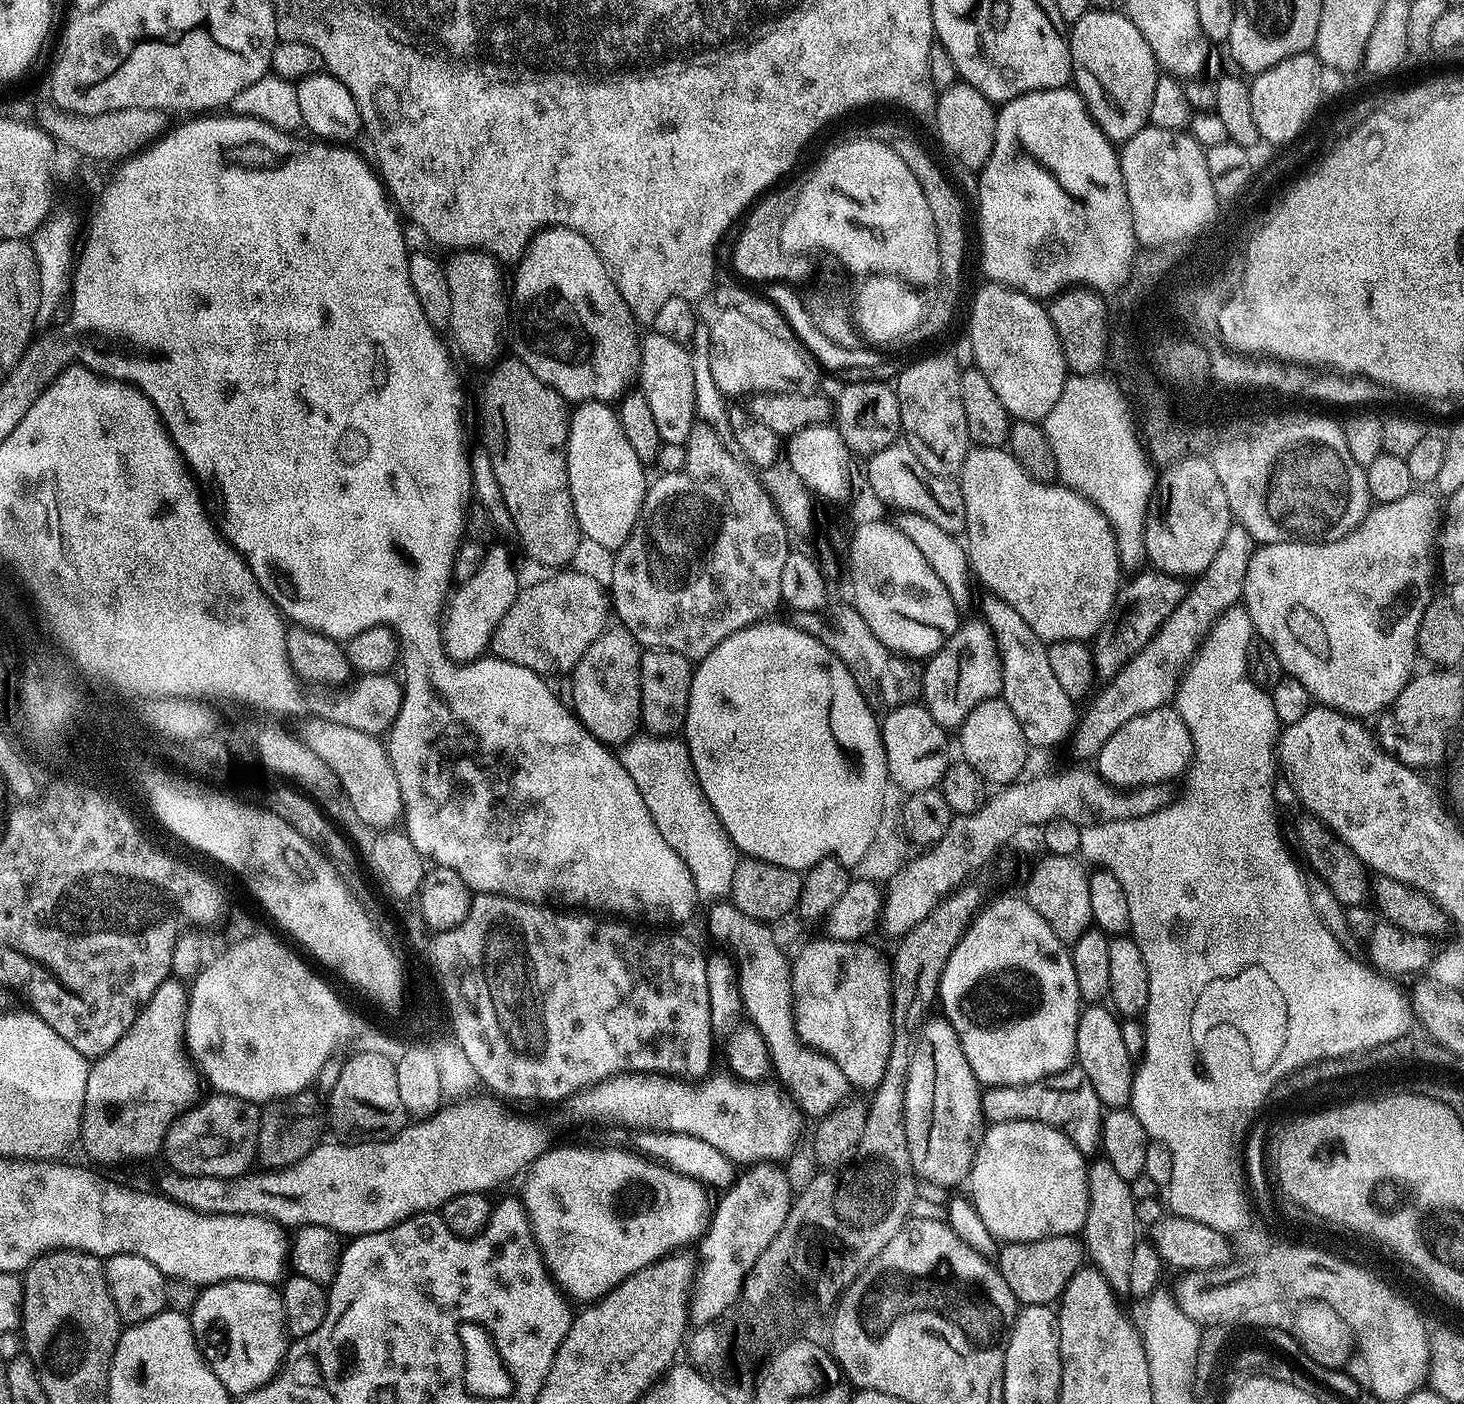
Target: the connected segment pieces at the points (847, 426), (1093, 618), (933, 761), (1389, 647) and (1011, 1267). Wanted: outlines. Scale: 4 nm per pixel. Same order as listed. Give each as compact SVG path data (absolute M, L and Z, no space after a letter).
M856 380L848 384L834 400L834 426L842 434L849 453L856 452L861 458L878 454L886 446L901 439L900 407L895 387L891 383L883 384L880 380Z
M973 447L969 451L966 462L962 466L958 483L962 490L962 502L966 502L966 547L968 550L968 567L972 569L973 577L980 580L988 587L987 591L993 596L997 596L1006 606L1014 606L1018 614L1022 614L1022 619L1038 638L1042 638L1048 644L1057 644L1063 640L1078 640L1088 642L1096 635L1096 631L1108 621L1112 614L1112 607L1116 601L1116 592L1122 583L1122 565L1120 555L1116 550L1116 536L1112 529L1108 527L1108 520L1096 509L1084 496L1079 496L1073 488L1065 488L1059 483L1038 484L1035 480L1024 473L1020 463L1012 457L1012 453L1004 448L982 448Z
M920 702L903 704L891 709L885 716L888 717L883 717L880 733L886 750L889 781L895 787L897 784L904 794L937 787L950 763L949 733L938 722L934 722L928 709Z
M1413 490L1406 498L1398 498L1398 502L1376 504L1364 516L1364 521L1350 534L1325 544L1265 544L1257 547L1250 558L1250 570L1246 570L1244 598L1242 607L1250 614L1255 635L1264 640L1278 654L1278 662L1282 662L1285 673L1292 676L1312 695L1317 705L1345 712L1347 716L1365 718L1375 717L1388 709L1398 698L1400 691L1406 687L1414 675L1412 663L1418 660L1416 635L1418 622L1422 622L1422 614L1426 606L1434 599L1432 592L1432 568L1434 572L1434 553L1438 548L1438 533L1442 523L1441 505L1436 505L1437 497L1428 490Z
M1043 1236L1030 1242L1005 1243L998 1253L1002 1278L1006 1278L1006 1286L1021 1305L1055 1305L1085 1260L1085 1248L1076 1236Z

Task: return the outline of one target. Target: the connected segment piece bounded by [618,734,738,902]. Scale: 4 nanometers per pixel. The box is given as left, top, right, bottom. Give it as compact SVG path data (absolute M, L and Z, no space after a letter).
M636 734L619 749L618 755L622 766L626 766L626 774L634 778L634 786L638 786L638 794L642 794L642 802L646 802L646 810L650 810L650 818L654 818L654 826L658 826L658 834L662 834L670 850L674 850L674 854L678 854L678 858L686 862L686 870L690 870L694 878L697 897L701 901L727 901L732 894L738 849L726 834L718 814L714 814L714 806L710 806L706 794L702 794L702 786L694 774L687 744L676 736Z

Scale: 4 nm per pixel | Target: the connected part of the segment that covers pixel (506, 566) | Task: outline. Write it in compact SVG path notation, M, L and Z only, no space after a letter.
M489 547L485 551L484 561L482 567L478 569L478 574L474 574L474 578L463 581L459 585L460 589L457 587L451 593L450 603L446 608L447 615L442 620L442 635L444 637L444 654L455 663L466 664L469 660L478 660L489 651L492 635L498 626L498 622L502 622L502 618L506 618L506 610L510 610L510 606L514 606L514 598L520 593L522 581L516 577L516 568L512 565L512 556L504 549L507 547L498 547L502 548Z

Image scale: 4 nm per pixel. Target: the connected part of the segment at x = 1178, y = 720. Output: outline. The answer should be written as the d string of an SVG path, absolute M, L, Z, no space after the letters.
M1165 706L1158 710L1150 710L1146 714L1138 714L1138 718L1130 718L1122 730L1114 730L1110 734L1110 742L1102 746L1094 761L1095 771L1108 784L1117 786L1139 786L1141 784L1163 784L1175 781L1175 776L1183 777L1192 763L1192 735L1186 730L1186 722L1177 714L1175 707Z

